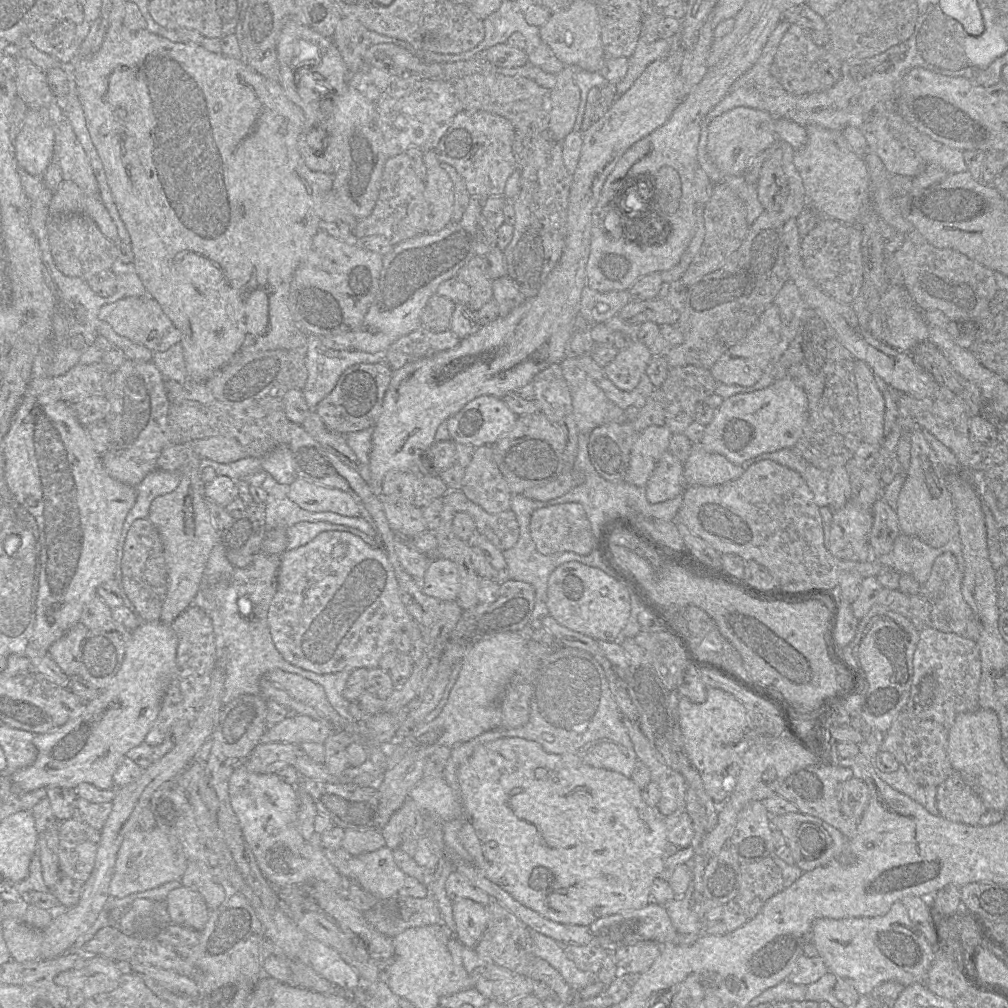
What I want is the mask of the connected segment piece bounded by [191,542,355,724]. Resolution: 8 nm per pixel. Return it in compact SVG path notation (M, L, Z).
M222 543L214 545L202 577L201 587L194 597L191 606L202 609L211 619L215 636L216 661L215 665L224 668L225 682L222 696L223 706L242 694L260 694L260 680L271 670L280 669L297 674L320 685L333 710L346 724L355 723L349 712L350 702L343 696L343 690L351 671L341 671L332 674L317 674L304 670L287 662L276 649L267 623L268 610L278 587L279 556L271 556L259 551L251 564L245 568L234 567L226 557Z

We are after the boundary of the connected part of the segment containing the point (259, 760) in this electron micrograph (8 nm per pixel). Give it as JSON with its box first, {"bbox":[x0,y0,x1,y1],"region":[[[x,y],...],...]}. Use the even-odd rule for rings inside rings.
{"bbox":[245,742,299,774],"region":[[[261,742],[245,760],[250,772],[274,774],[276,771],[294,765],[299,745],[282,742]]]}

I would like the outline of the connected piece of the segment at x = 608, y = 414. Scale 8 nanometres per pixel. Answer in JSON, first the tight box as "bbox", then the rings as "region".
{"bbox":[559,356,627,434],"region":[[[566,356],[559,363],[569,386],[575,421],[580,434],[609,422],[627,421],[625,410],[613,403],[588,374],[579,367],[579,359]]]}

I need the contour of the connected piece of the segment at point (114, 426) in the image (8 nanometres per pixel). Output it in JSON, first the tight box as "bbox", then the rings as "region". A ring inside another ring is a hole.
{"bbox":[101,359,170,487],"region":[[[125,359],[110,378],[106,421],[111,437],[101,460],[107,473],[117,481],[135,487],[156,469],[162,449],[170,442],[167,436],[169,400],[164,377],[152,361]]]}

